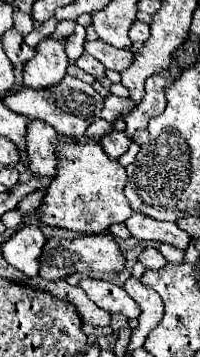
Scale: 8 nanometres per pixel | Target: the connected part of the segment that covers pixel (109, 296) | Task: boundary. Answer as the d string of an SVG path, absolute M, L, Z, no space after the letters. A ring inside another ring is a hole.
M84 278L80 280L80 288L88 294L88 298L98 304L102 310L110 314L124 314L126 318L138 318L140 308L138 304L116 284L96 278Z

